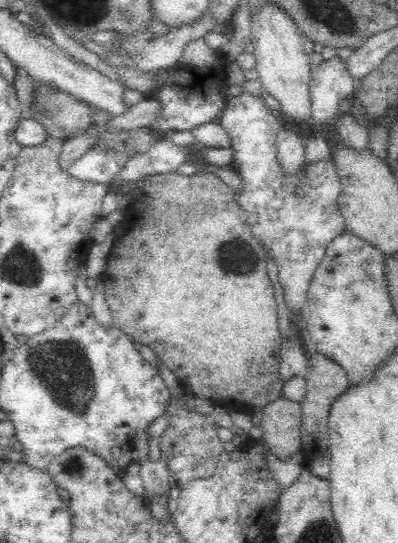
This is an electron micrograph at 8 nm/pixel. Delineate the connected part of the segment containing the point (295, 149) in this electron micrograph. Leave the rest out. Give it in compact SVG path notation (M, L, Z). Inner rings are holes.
M281 126L277 134L277 161L283 167L285 175L295 175L306 164L304 162L304 139L299 138L293 128Z

